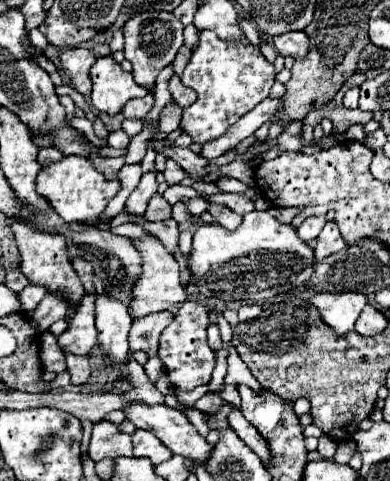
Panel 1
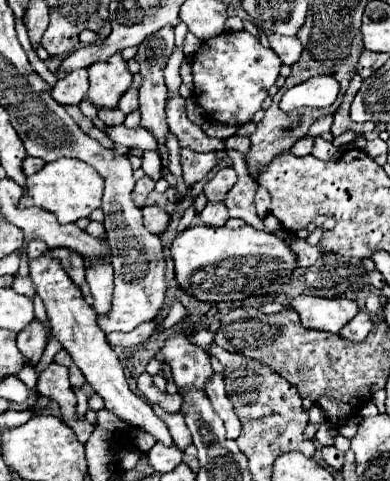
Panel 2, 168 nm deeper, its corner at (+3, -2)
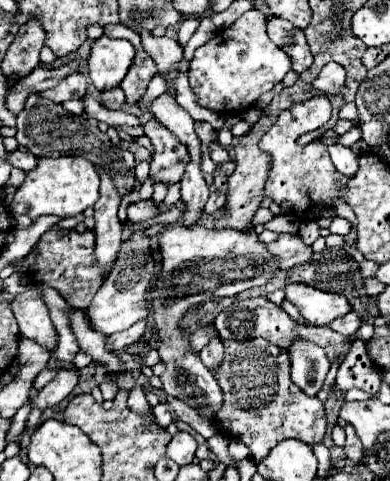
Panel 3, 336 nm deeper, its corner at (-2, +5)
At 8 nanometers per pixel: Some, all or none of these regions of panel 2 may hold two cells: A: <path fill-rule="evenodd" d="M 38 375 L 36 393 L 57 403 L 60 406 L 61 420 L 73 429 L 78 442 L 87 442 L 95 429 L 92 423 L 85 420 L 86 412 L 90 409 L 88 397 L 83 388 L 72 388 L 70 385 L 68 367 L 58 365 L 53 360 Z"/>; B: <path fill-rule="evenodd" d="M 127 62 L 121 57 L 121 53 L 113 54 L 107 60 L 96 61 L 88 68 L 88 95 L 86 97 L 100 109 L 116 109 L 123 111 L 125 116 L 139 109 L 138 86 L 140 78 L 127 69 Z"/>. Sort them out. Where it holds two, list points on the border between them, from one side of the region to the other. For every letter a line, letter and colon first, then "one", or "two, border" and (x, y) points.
A: two, border (72, 388), (76, 401), (75, 413), (79, 417), (84, 418)
B: two, border (133, 75), (130, 87), (117, 103), (118, 107)

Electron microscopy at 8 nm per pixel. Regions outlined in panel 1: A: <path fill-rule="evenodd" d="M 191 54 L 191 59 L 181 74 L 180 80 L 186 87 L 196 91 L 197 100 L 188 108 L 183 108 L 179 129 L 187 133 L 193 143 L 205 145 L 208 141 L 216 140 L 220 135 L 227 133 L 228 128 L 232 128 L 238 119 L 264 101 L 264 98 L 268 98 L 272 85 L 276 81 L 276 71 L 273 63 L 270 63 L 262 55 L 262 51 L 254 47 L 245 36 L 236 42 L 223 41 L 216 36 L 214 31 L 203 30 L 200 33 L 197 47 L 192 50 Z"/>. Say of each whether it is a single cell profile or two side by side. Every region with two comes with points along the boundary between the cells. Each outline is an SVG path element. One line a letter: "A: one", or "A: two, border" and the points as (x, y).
A: one

